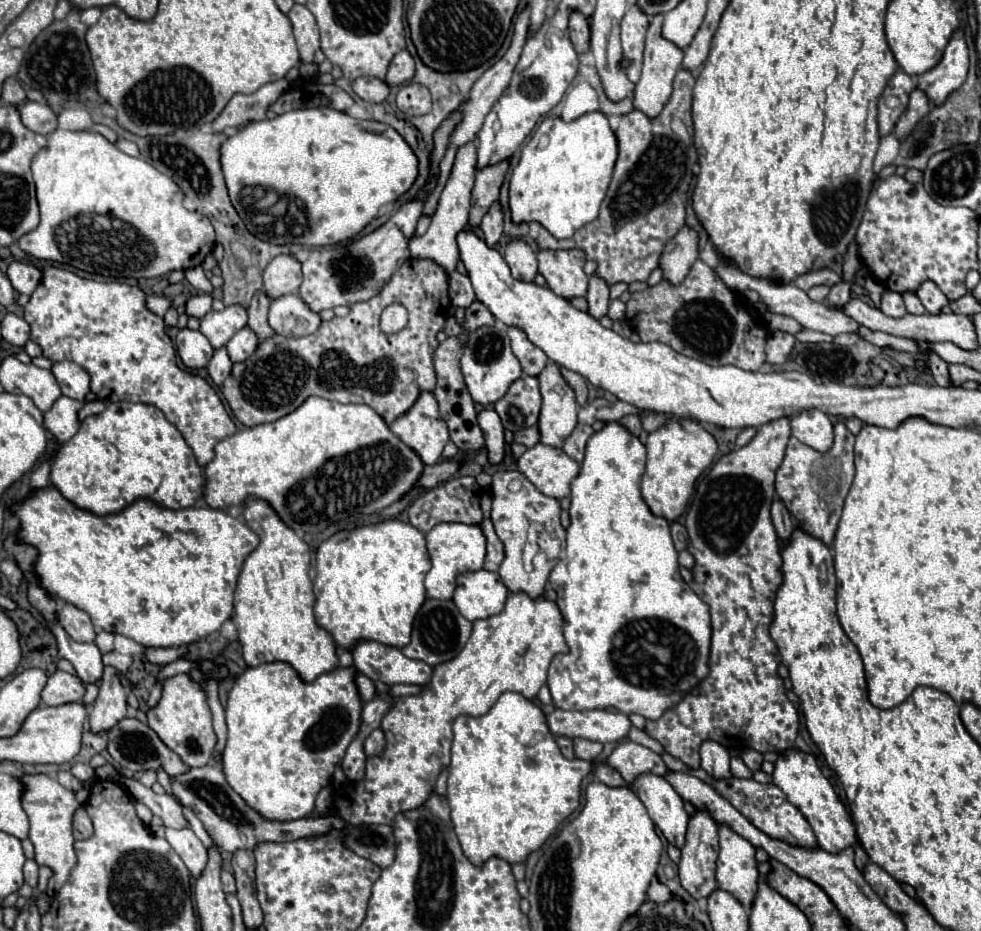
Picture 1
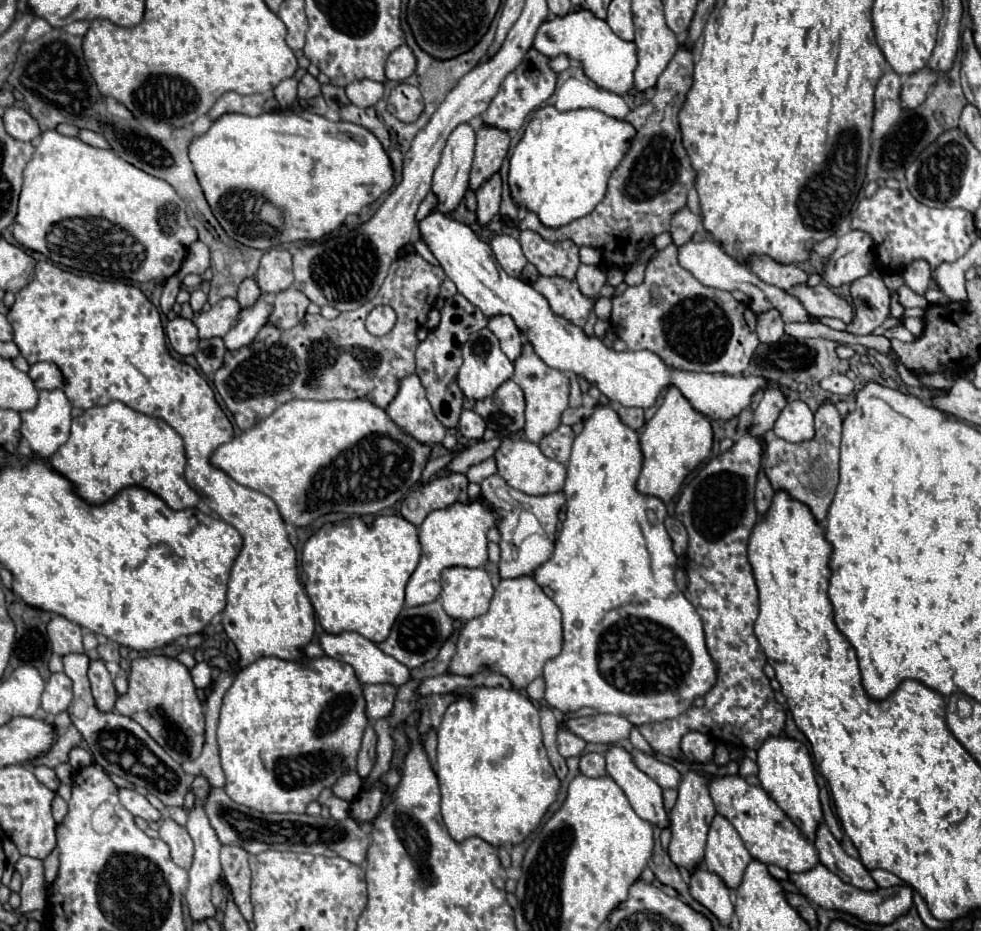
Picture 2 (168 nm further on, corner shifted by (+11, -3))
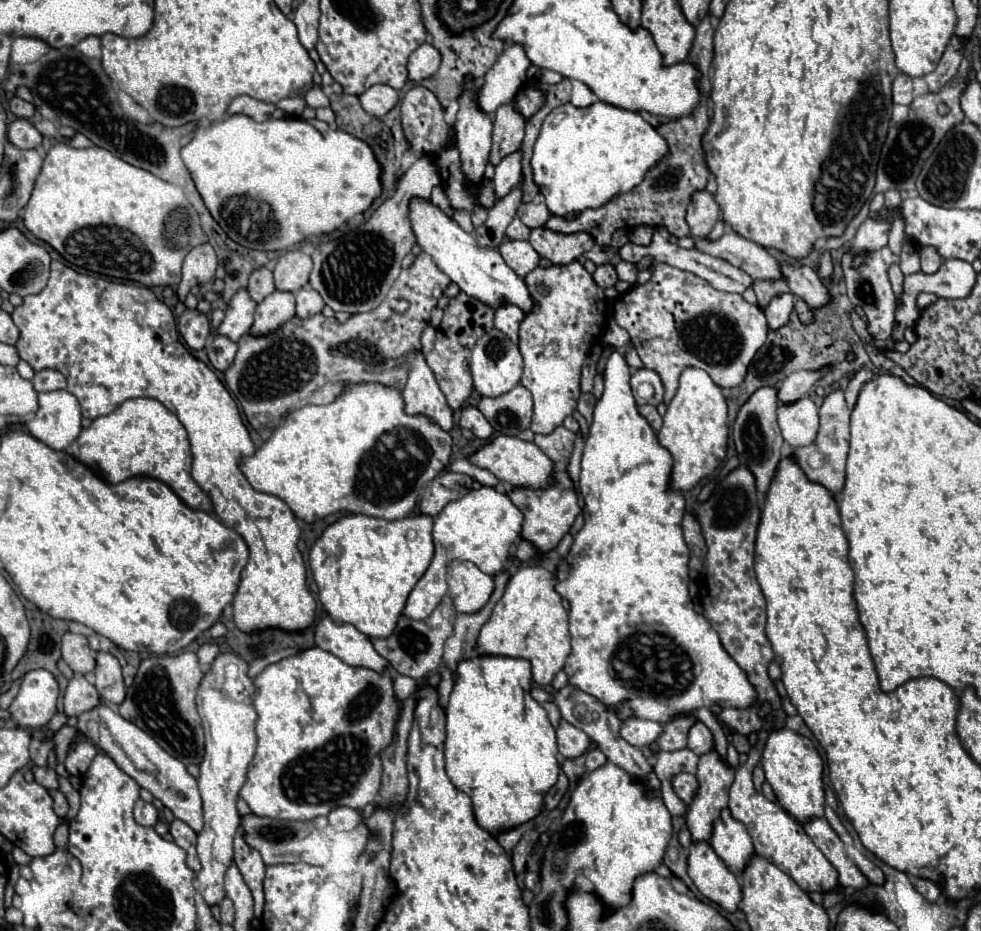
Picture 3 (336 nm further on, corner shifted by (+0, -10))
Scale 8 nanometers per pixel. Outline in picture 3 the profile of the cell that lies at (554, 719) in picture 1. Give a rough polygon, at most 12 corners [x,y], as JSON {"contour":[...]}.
{"contour":[[628,718],[620,736],[636,746],[650,746],[660,724]]}

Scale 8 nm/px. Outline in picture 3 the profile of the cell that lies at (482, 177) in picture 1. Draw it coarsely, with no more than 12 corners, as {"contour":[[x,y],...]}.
{"contour":[[512,104],[494,120],[490,164],[520,150],[524,118]]}

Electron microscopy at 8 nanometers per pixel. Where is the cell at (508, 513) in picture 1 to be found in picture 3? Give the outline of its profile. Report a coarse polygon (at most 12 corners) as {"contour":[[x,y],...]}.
{"contour":[[566,472],[548,490],[506,494],[524,514],[520,538],[558,546],[580,514]]}

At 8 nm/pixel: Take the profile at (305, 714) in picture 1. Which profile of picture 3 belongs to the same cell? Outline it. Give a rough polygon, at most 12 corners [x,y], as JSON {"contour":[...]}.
{"contour":[[316,646],[254,678],[240,796],[314,820],[374,802],[400,702]]}

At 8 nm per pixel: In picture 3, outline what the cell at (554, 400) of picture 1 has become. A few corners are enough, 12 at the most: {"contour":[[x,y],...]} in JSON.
{"contour":[[580,262],[536,268],[520,324],[530,430],[576,410],[606,296]]}

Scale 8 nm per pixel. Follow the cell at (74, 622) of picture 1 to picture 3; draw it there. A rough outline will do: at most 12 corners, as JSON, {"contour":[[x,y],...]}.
{"contour":[[62,636],[62,660],[76,674],[96,666],[86,636]]}

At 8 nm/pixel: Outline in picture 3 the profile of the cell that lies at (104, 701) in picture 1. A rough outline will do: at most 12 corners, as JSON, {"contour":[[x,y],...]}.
{"contour":[[98,652],[94,686],[114,706],[122,704],[126,686],[118,658]]}

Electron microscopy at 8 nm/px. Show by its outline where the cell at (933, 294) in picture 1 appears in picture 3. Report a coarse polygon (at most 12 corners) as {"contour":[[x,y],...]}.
{"contour":[[936,248],[920,250],[924,274],[936,274],[942,266]]}

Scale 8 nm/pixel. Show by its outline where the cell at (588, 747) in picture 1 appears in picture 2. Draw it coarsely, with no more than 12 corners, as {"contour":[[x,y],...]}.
{"contour":[[565,727],[557,729],[557,749],[577,757],[585,741]]}

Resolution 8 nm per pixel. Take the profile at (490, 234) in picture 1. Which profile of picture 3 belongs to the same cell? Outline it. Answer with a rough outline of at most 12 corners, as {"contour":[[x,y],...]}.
{"contour":[[520,152],[496,166],[494,192],[504,198],[522,178]]}

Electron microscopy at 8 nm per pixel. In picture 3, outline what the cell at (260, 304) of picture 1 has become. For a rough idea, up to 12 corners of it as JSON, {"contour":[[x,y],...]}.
{"contour":[[264,266],[254,270],[248,294],[262,302],[274,292],[272,272]]}

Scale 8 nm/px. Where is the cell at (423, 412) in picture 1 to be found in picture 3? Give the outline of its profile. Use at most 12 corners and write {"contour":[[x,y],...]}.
{"contour":[[422,352],[410,354],[402,390],[406,414],[426,414],[444,432],[454,426]]}

